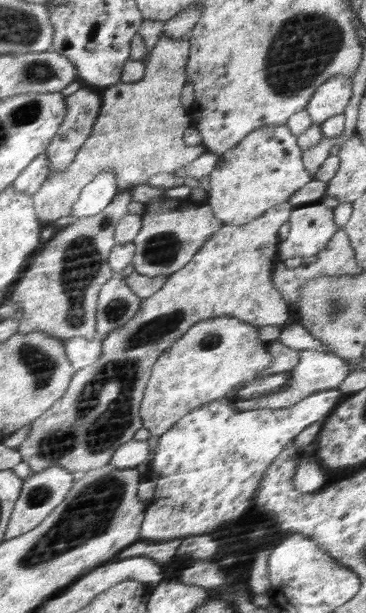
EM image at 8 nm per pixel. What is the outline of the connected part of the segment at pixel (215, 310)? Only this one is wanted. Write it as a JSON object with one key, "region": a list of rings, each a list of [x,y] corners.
{"region":[[[286,201],[242,226],[231,224],[222,226],[221,230],[218,230],[217,234],[214,234],[212,239],[197,252],[192,262],[180,271],[174,272],[160,292],[145,299],[140,314],[132,322],[103,339],[105,352],[101,360],[78,371],[69,392],[32,424],[33,432],[30,432],[30,438],[20,446],[20,452],[25,456],[33,472],[42,472],[52,468],[53,465],[63,465],[72,472],[87,473],[110,465],[118,448],[134,440],[138,431],[145,427],[141,408],[154,374],[154,366],[190,327],[200,323],[201,320],[232,316],[261,327],[293,324],[294,318],[289,312],[289,306],[280,290],[274,288],[272,278],[280,257],[278,230],[282,224],[289,221],[293,209]]]}

